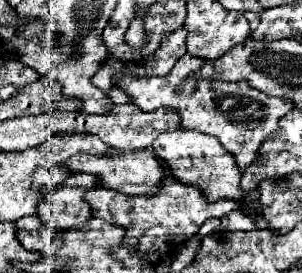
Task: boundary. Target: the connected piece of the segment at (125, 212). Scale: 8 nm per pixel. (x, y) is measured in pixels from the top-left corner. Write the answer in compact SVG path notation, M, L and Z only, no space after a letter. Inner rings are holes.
M177 179L167 181L167 189L163 193L157 193L153 197L131 197L113 189L93 189L85 195L87 203L93 207L93 215L111 223L119 225L127 231L127 245L139 245L141 249L161 249L163 253L169 253L175 249L175 245L185 243L191 239L199 227L211 219L211 217L223 217L235 209L243 209L257 205L259 203L259 189L251 191L249 195L243 197L243 201L233 201L233 199L219 199L215 203L207 201L207 195L203 189L195 185L185 185Z

